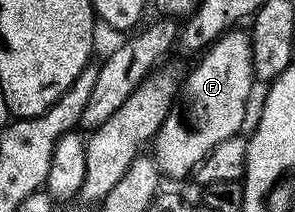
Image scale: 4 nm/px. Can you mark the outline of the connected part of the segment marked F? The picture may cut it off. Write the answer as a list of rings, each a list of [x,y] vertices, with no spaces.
[[[245,31],[223,33],[201,53],[198,65],[181,81],[180,91],[164,118],[158,135],[152,141],[152,155],[163,177],[182,180],[191,175],[194,167],[220,142],[239,135],[246,120],[246,103],[250,87],[256,84],[252,70],[250,37]]]

